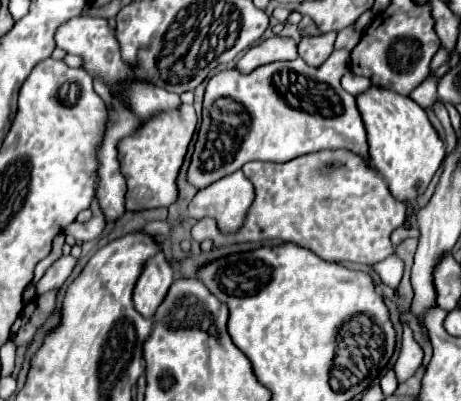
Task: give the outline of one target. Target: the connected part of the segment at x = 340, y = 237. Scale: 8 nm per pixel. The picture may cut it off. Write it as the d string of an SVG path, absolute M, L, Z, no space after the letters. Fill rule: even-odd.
M344 149L316 151L288 163L252 161L242 171L256 187L256 201L244 227L234 235L222 235L214 219L200 219L192 227L192 237L198 243L212 239L214 247L224 247L280 239L302 245L330 263L352 261L368 265L394 253L390 233L404 225L406 205L390 195L382 175L362 155Z

